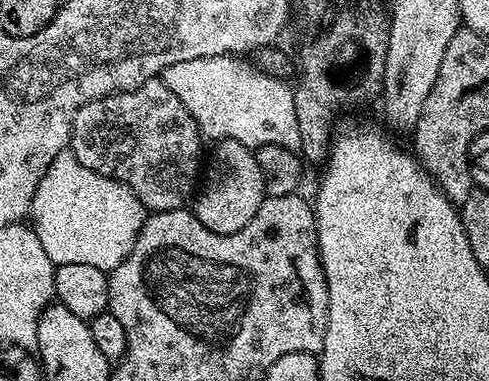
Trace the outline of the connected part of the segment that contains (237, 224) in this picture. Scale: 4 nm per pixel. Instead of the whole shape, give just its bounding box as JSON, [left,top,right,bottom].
[191,138,267,235]

